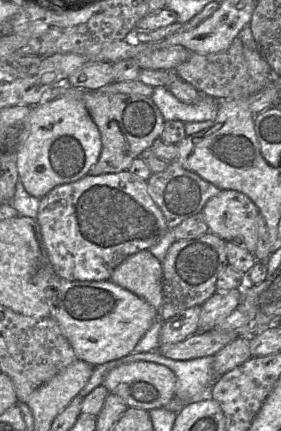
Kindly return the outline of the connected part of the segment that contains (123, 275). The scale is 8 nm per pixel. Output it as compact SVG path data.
M150 250L128 256L114 269L110 281L142 298L157 311L160 310L163 267Z

